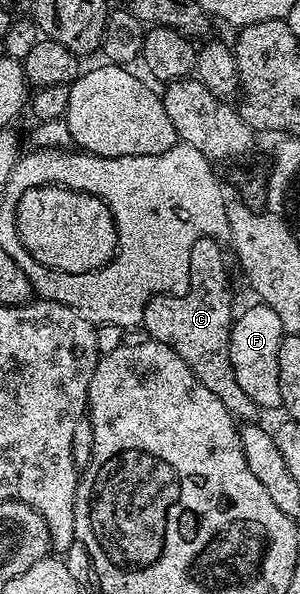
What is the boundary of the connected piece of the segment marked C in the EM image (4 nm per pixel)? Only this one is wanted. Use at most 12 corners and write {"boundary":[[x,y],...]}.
{"boundary":[[194,248],[186,294],[155,294],[141,329],[235,419],[260,411],[230,359],[226,262]]}

